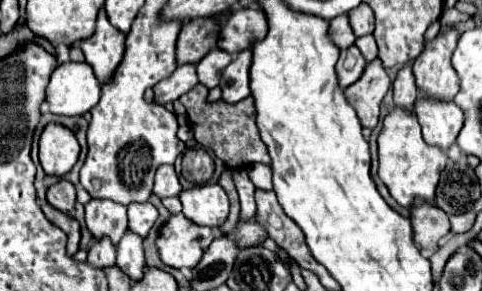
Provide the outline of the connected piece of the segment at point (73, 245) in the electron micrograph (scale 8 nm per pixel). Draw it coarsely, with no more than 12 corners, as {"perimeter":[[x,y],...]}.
{"perimeter":[[45,204],[43,214],[63,232],[67,232],[67,254],[79,250],[79,222]]}

